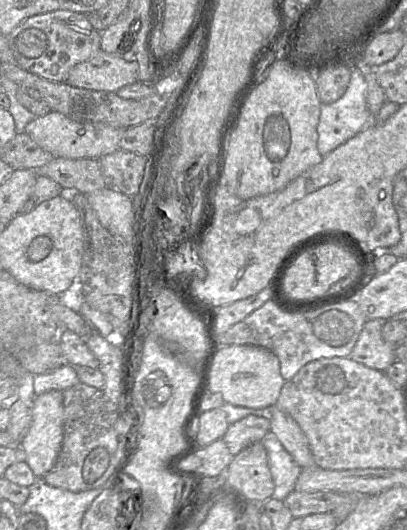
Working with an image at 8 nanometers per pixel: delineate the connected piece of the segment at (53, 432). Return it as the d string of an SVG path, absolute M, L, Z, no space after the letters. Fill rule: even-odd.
M50 390L33 400L32 421L20 441L25 452L25 462L38 479L42 479L55 465L63 441L63 397L62 391Z

